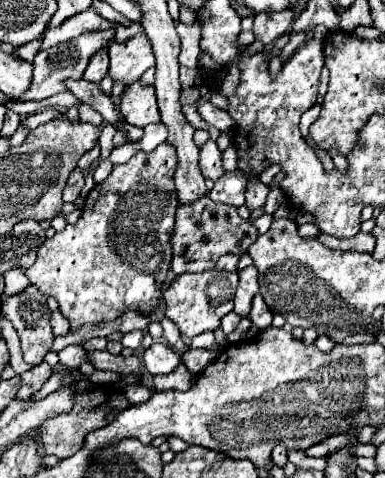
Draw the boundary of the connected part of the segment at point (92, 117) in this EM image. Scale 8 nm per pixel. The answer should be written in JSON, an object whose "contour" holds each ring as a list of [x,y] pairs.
{"contour":[[[82,103],[82,105],[78,107],[78,111],[80,111],[80,119],[82,119],[82,121],[88,121],[88,123],[92,123],[92,125],[102,125],[102,117],[100,117],[100,113],[98,113],[94,107]]]}

